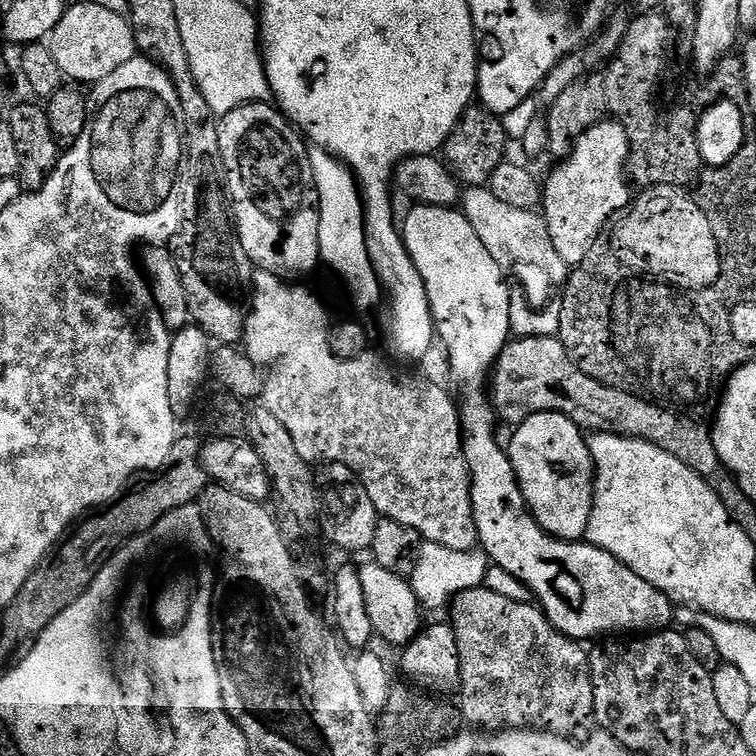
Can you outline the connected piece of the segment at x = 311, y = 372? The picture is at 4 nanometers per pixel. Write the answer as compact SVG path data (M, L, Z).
M257 269L253 277L260 280L260 288L250 288L252 308L243 321L242 346L255 364L272 366L264 378L262 404L286 426L298 454L312 466L321 462L350 466L383 519L418 530L427 543L473 551L478 541L472 509L472 475L464 457L460 409L454 396L452 400L440 384L391 368L372 350L349 360L338 358L330 350L329 329L322 324L326 310L314 293L264 269Z

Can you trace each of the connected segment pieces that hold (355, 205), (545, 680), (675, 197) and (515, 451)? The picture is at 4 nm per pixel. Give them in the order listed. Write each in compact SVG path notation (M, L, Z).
M313 147L308 153L320 199L320 259L323 267L340 276L352 300L360 308L372 308L382 300L380 279L372 268L364 237L364 202L356 177L331 152Z
M485 586L462 590L452 599L450 605L451 628L457 638L458 658L461 662L461 680L458 689L458 707L464 714L465 721L469 725L480 730L503 730L506 728L531 728L533 730L547 730L557 734L572 734L575 728L583 726L587 720L593 719L594 710L594 686L592 685L592 671L588 665L589 649L579 640L571 640L566 634L562 634L548 620L543 608L535 603L526 601L514 601L511 598L504 598Z
M654 185L631 201L620 225L611 229L610 245L617 258L633 273L671 275L674 283L707 284L711 287L720 276L718 242L710 218L682 188Z
M543 412L515 425L506 451L512 459L524 500L544 532L559 540L585 539L592 509L592 490L596 487L596 467L585 433L560 412Z

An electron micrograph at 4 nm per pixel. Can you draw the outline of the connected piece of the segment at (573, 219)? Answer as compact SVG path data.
M604 119L600 124L586 130L575 139L572 152L556 164L557 168L542 184L542 215L550 230L550 238L554 242L554 250L562 254L562 258L570 266L582 262L587 251L601 239L600 231L609 227L608 219L612 215L623 213L629 207L629 181L626 179L625 168L627 155L630 154L630 142L626 130L615 119Z

